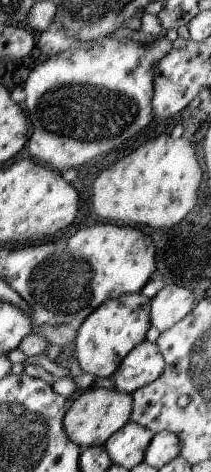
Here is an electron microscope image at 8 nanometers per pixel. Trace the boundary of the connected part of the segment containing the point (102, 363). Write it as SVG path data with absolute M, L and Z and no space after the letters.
M145 293L125 294L104 301L80 324L75 336L75 353L82 371L94 377L111 378L132 349L146 340L151 326L152 299Z

